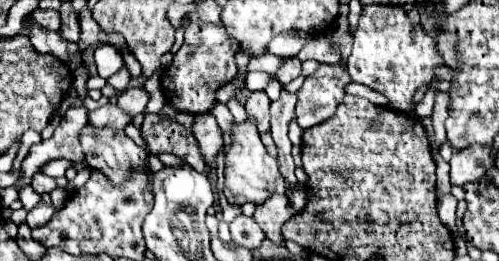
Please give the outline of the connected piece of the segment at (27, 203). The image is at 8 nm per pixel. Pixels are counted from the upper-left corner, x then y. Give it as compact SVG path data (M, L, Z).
M23 187L23 189L19 191L19 199L21 199L21 203L23 203L23 209L27 209L27 211L31 211L35 205L41 203L41 195L35 193L33 187Z

